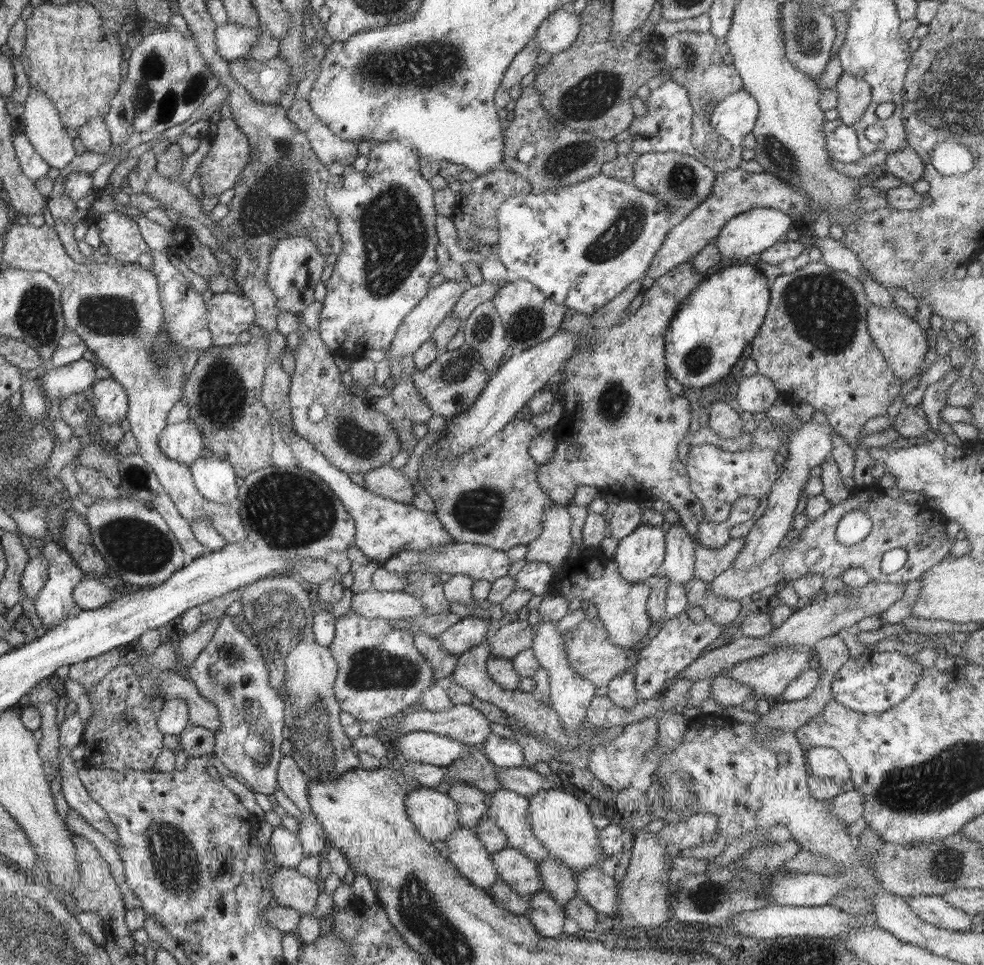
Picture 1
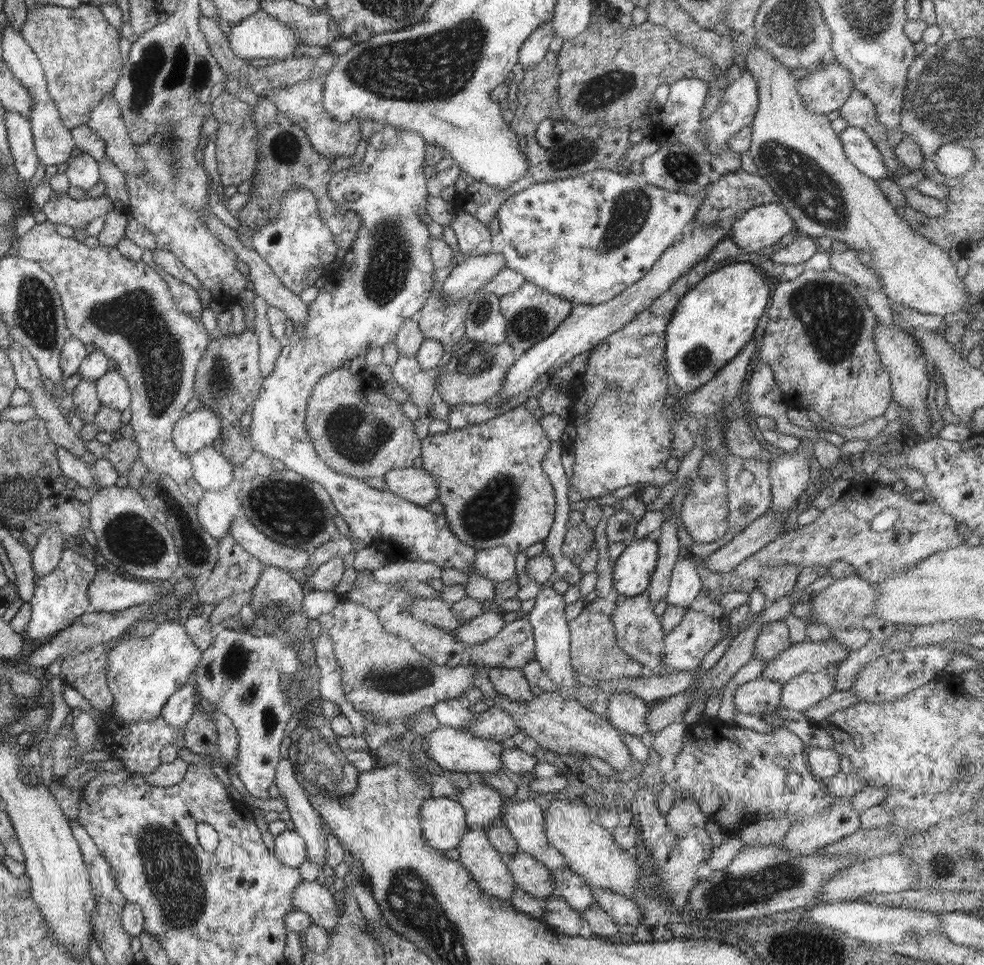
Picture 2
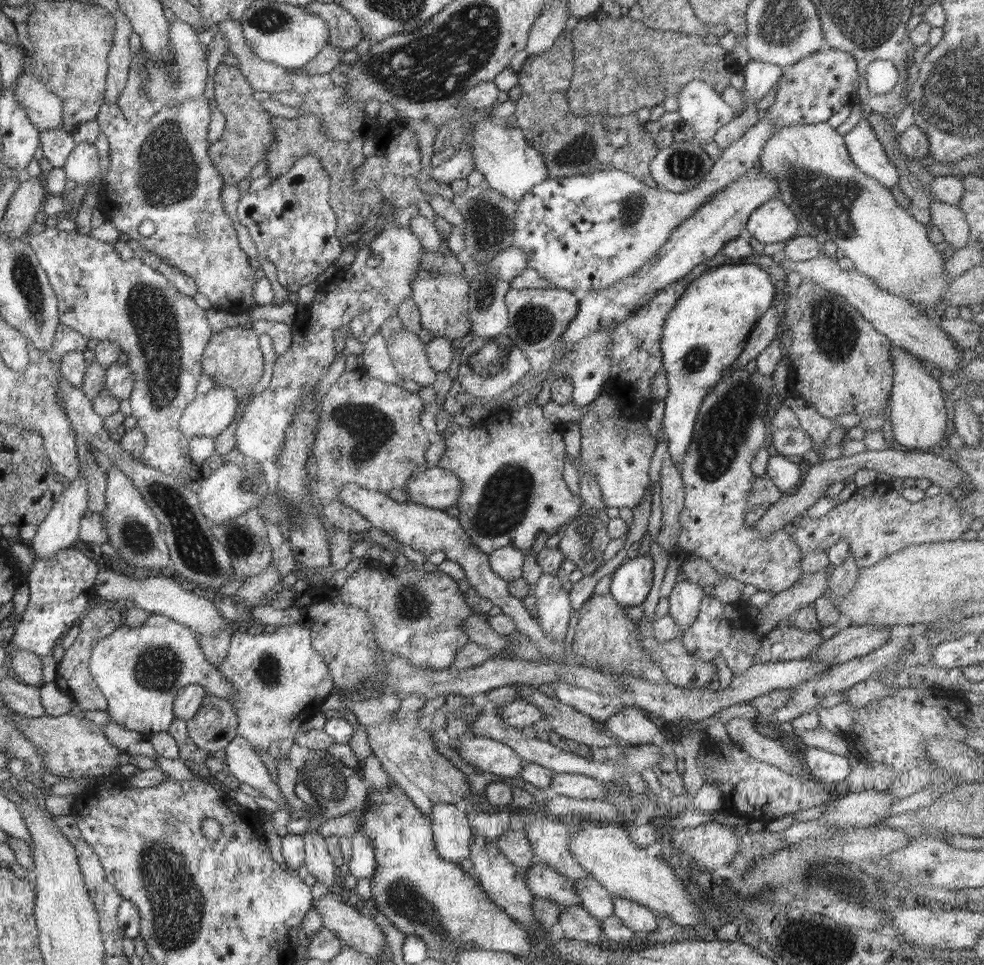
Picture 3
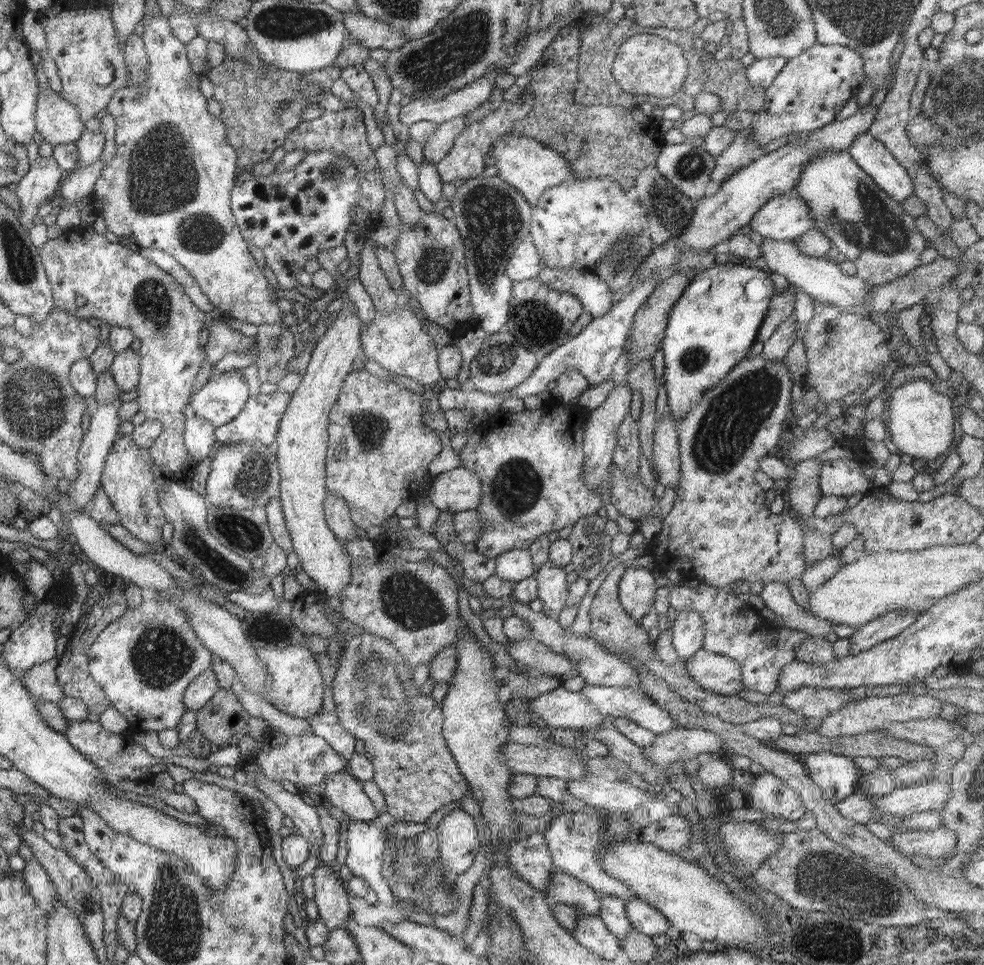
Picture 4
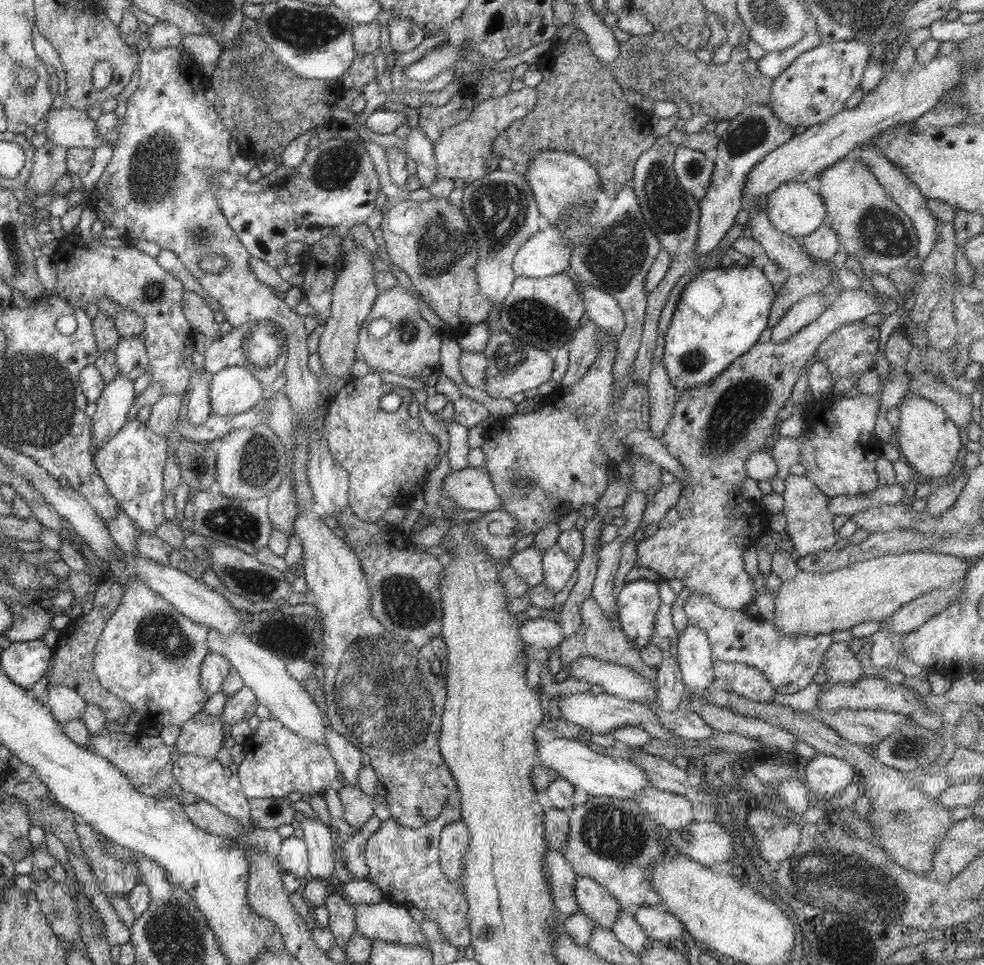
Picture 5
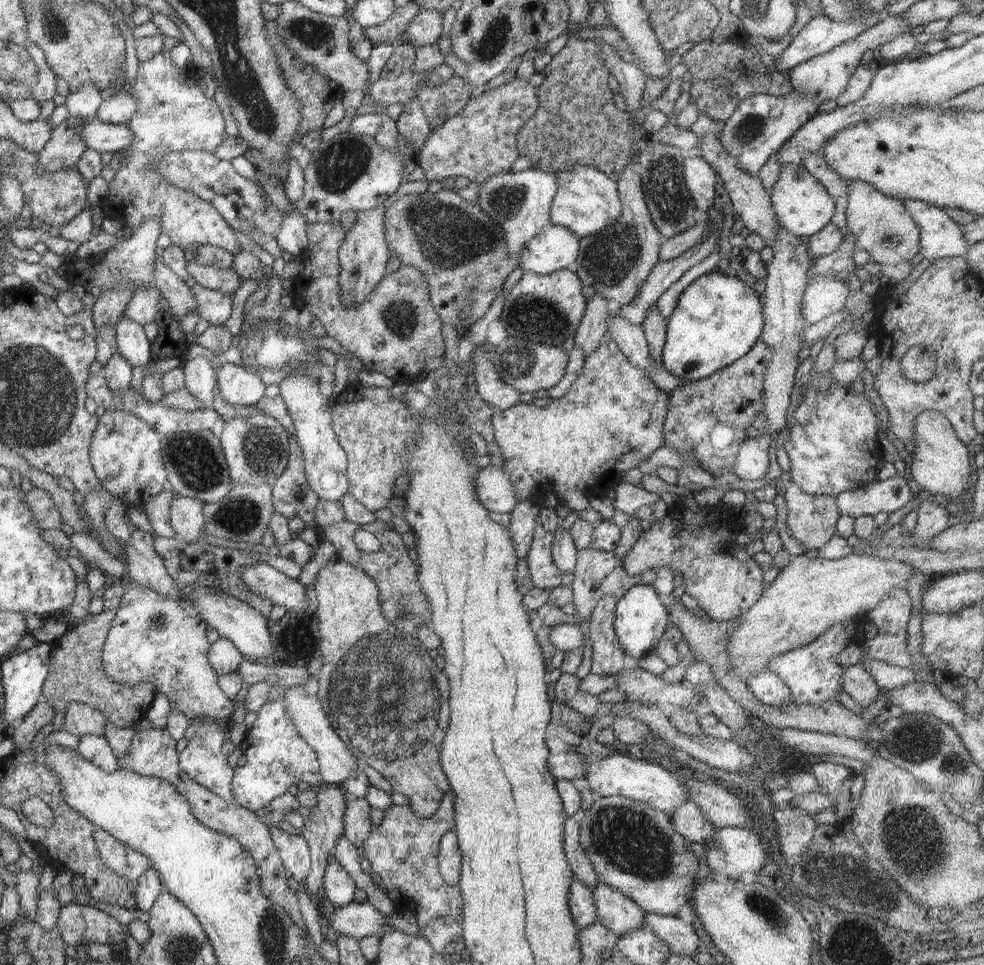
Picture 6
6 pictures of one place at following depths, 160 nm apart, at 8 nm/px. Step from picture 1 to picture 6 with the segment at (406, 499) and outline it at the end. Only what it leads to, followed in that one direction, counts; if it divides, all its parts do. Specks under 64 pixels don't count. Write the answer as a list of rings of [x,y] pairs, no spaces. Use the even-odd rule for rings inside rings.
[[[491,465],[482,468],[478,472],[474,489],[476,489],[478,501],[482,507],[490,511],[490,514],[510,513],[519,502],[516,489],[502,468]]]

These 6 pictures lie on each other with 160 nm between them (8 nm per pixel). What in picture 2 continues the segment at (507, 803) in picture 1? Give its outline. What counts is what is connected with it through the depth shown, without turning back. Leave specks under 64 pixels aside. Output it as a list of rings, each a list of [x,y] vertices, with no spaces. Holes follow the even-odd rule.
[[[520,800],[501,806],[501,816],[517,842],[519,852],[525,852],[539,860],[552,872],[567,867],[556,848],[548,844],[545,835],[545,809],[540,800]]]

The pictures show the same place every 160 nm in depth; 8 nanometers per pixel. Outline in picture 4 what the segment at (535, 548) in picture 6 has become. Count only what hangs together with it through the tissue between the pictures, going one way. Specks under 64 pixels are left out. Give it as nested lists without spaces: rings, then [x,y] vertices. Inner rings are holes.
[[[514,549],[503,552],[496,558],[494,575],[516,584],[526,578],[534,577],[531,554],[528,549]]]

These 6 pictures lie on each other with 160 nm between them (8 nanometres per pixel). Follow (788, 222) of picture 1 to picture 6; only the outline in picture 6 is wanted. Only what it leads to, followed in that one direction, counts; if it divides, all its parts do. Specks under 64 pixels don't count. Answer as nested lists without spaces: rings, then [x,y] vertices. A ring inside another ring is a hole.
[[[789,164],[781,169],[779,178],[770,190],[771,205],[777,220],[788,232],[806,239],[820,232],[834,216],[835,202],[828,191],[802,164]]]

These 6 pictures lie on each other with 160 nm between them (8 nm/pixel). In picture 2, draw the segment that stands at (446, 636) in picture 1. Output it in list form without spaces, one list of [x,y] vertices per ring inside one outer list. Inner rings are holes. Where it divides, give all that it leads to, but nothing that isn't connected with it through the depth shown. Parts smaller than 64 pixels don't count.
[[[482,612],[478,616],[467,620],[452,633],[458,642],[472,647],[496,636],[505,624],[500,613]]]

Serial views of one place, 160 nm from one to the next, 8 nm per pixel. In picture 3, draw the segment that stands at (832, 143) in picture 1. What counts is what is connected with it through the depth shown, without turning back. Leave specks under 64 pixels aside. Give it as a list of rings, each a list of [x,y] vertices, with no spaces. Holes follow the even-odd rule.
[[[867,109],[859,123],[843,136],[845,145],[850,158],[862,172],[891,190],[892,187],[897,187],[899,181],[898,168],[888,158],[882,143],[867,121],[870,111]]]

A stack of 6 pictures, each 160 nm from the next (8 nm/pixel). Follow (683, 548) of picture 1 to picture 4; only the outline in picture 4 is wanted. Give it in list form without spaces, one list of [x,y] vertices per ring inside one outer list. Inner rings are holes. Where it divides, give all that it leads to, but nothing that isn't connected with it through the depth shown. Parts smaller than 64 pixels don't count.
[[[680,609],[678,616],[670,623],[673,645],[680,660],[688,660],[697,650],[702,649],[705,626],[702,617],[694,609]]]

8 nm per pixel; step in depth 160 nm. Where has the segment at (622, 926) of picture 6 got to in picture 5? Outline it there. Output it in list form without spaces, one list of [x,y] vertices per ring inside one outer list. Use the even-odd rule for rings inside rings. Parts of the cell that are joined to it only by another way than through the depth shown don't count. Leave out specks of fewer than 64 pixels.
[[[578,877],[574,881],[574,898],[581,912],[602,928],[611,929],[618,914],[622,912],[618,899],[588,877]]]

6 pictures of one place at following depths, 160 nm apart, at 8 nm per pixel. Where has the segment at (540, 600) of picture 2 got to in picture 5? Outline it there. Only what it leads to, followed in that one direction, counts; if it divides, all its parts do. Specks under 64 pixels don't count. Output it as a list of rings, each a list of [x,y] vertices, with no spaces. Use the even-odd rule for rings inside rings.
[[[557,544],[543,553],[544,586],[552,593],[564,592],[566,583],[577,570],[579,560],[570,558]]]

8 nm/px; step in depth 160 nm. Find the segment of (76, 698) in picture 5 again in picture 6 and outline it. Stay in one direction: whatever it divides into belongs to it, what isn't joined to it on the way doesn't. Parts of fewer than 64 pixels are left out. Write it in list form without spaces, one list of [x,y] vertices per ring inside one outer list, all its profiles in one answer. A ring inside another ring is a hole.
[[[73,701],[64,713],[62,731],[82,736],[85,734],[95,734],[103,736],[106,730],[108,719],[99,710],[93,709],[86,703]]]

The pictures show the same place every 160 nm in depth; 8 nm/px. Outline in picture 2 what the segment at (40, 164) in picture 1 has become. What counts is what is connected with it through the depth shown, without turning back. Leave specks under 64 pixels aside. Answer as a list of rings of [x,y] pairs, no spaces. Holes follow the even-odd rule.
[[[16,112],[4,114],[7,128],[7,141],[13,156],[13,166],[21,180],[30,180],[38,168],[39,156],[36,156],[32,122],[28,117]]]

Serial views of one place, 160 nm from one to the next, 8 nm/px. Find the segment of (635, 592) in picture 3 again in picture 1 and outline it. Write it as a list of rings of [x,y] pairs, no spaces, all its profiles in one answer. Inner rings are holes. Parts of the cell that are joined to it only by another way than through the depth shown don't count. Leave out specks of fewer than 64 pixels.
[[[646,524],[619,540],[614,560],[626,582],[649,583],[663,564],[664,555],[664,530],[660,526]]]

